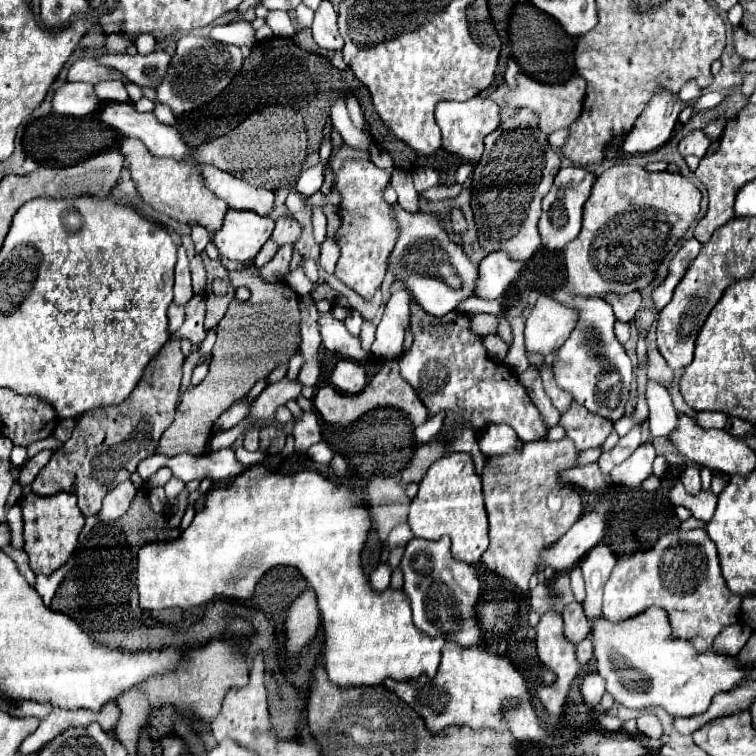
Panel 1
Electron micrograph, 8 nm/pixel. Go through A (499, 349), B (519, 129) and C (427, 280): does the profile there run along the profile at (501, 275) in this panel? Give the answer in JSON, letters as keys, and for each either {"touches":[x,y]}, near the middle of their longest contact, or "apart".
{"A":"apart","B":{"touches":[508,254]},"C":{"touches":[477,279]}}

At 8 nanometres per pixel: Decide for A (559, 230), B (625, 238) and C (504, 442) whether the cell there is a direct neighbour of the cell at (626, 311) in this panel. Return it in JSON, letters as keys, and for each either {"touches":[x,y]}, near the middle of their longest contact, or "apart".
{"A":"apart","B":{"touches":[619,293]},"C":"apart"}

